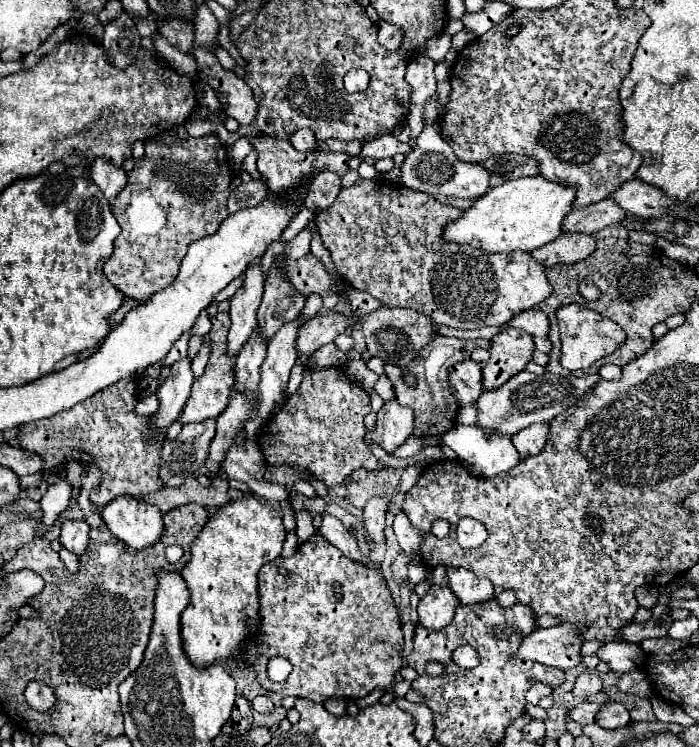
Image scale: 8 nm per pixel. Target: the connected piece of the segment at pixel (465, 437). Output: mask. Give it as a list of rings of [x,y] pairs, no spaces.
[[[456,425],[442,437],[442,443],[448,445],[452,451],[456,451],[458,459],[470,469],[470,473],[480,475],[480,477],[494,477],[498,473],[512,469],[520,461],[520,455],[516,451],[516,447],[512,445],[510,435],[492,433],[478,425]]]

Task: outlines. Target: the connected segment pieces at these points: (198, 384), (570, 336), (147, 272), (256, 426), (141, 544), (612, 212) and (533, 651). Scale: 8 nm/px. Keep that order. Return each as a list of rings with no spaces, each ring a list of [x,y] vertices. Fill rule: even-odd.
[[[216,313],[216,317],[212,317],[210,321],[212,321],[212,329],[210,329],[208,337],[210,337],[212,353],[210,353],[208,365],[204,369],[204,375],[200,379],[196,379],[192,385],[190,399],[188,399],[188,403],[180,415],[182,423],[194,423],[194,421],[204,421],[208,417],[218,417],[220,411],[224,411],[224,407],[228,405],[232,389],[234,389],[234,357],[228,355],[228,349],[226,349],[230,315],[228,313]]]
[[[564,305],[558,311],[558,323],[560,323],[560,340],[562,344],[560,363],[568,370],[579,370],[581,366],[593,364],[605,357],[607,350],[613,350],[615,346],[621,346],[626,340],[626,333],[619,325],[602,317],[596,311],[590,311],[582,305]]]
[[[198,137],[186,139],[174,145],[164,145],[160,141],[146,141],[146,153],[128,173],[126,187],[118,193],[112,205],[112,213],[120,225],[120,235],[114,241],[112,257],[104,263],[104,273],[110,283],[124,295],[138,299],[140,303],[148,301],[150,295],[158,293],[172,285],[178,275],[178,267],[190,243],[212,235],[220,223],[228,217],[226,201],[230,195],[232,167],[228,161],[226,147],[218,141],[218,137]]]
[[[296,319],[292,323],[284,323],[276,333],[274,337],[270,339],[268,343],[268,355],[266,355],[266,361],[262,363],[262,379],[260,379],[260,395],[262,395],[262,403],[260,403],[260,409],[258,409],[258,419],[254,421],[248,421],[248,427],[246,427],[247,439],[256,439],[256,436],[262,431],[262,425],[266,419],[272,417],[272,413],[276,415],[276,411],[280,411],[282,403],[286,403],[288,399],[288,393],[284,391],[286,385],[288,385],[288,377],[290,377],[290,369],[294,367],[296,363],[296,335],[298,335],[298,329],[304,325],[306,321],[304,319]]]
[[[118,495],[104,505],[100,515],[110,533],[134,549],[144,549],[162,535],[160,509],[130,495]]]
[[[610,197],[598,203],[592,203],[582,209],[574,209],[568,219],[564,219],[564,233],[568,231],[580,231],[580,233],[596,233],[598,229],[604,229],[608,225],[620,223],[626,219],[626,211],[618,207],[618,203]]]
[[[562,623],[558,627],[536,629],[532,635],[528,635],[528,639],[524,639],[516,657],[552,665],[562,671],[572,669],[582,661],[580,649],[584,641],[580,633],[584,629],[586,627],[582,623]]]

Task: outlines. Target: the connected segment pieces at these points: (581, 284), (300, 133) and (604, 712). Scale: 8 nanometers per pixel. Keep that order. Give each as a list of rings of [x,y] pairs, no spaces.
[[[588,279],[578,281],[578,293],[580,293],[586,301],[596,301],[596,299],[600,299],[600,289],[598,289],[592,281],[588,281]]]
[[[296,129],[290,135],[290,143],[296,151],[314,151],[316,149],[316,137],[308,129]]]
[[[606,703],[596,713],[596,723],[604,729],[620,729],[630,723],[630,713],[622,703]]]

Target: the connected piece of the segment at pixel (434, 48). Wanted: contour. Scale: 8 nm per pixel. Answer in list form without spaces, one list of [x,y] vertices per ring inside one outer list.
[[[440,33],[440,35],[436,35],[436,37],[432,37],[432,39],[428,39],[424,43],[422,53],[428,55],[428,57],[432,57],[434,61],[442,61],[448,49],[450,49],[450,35]]]

